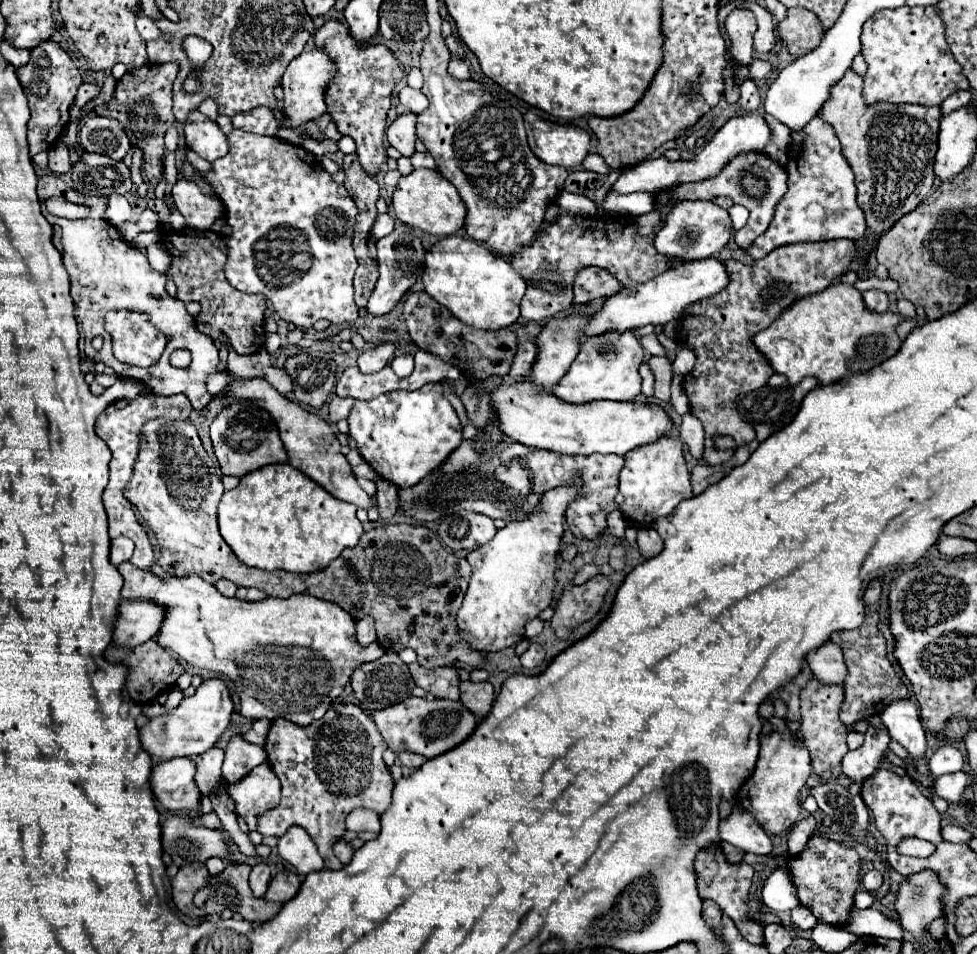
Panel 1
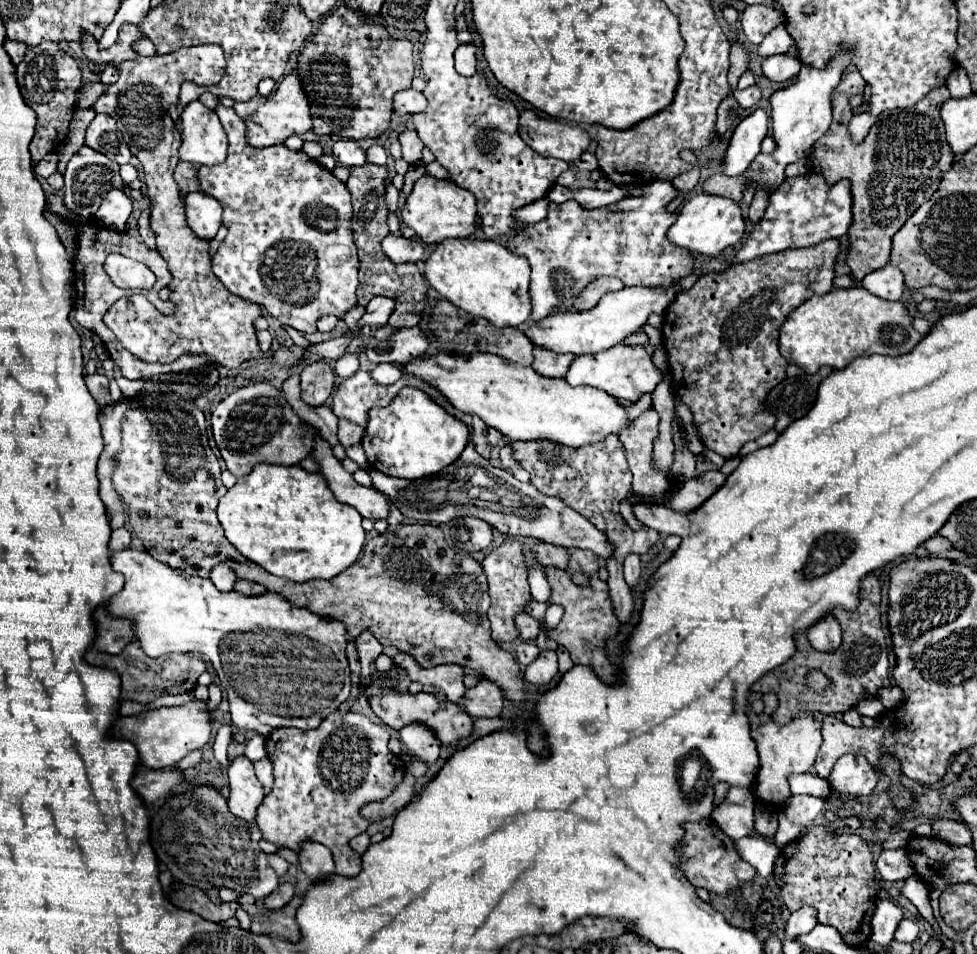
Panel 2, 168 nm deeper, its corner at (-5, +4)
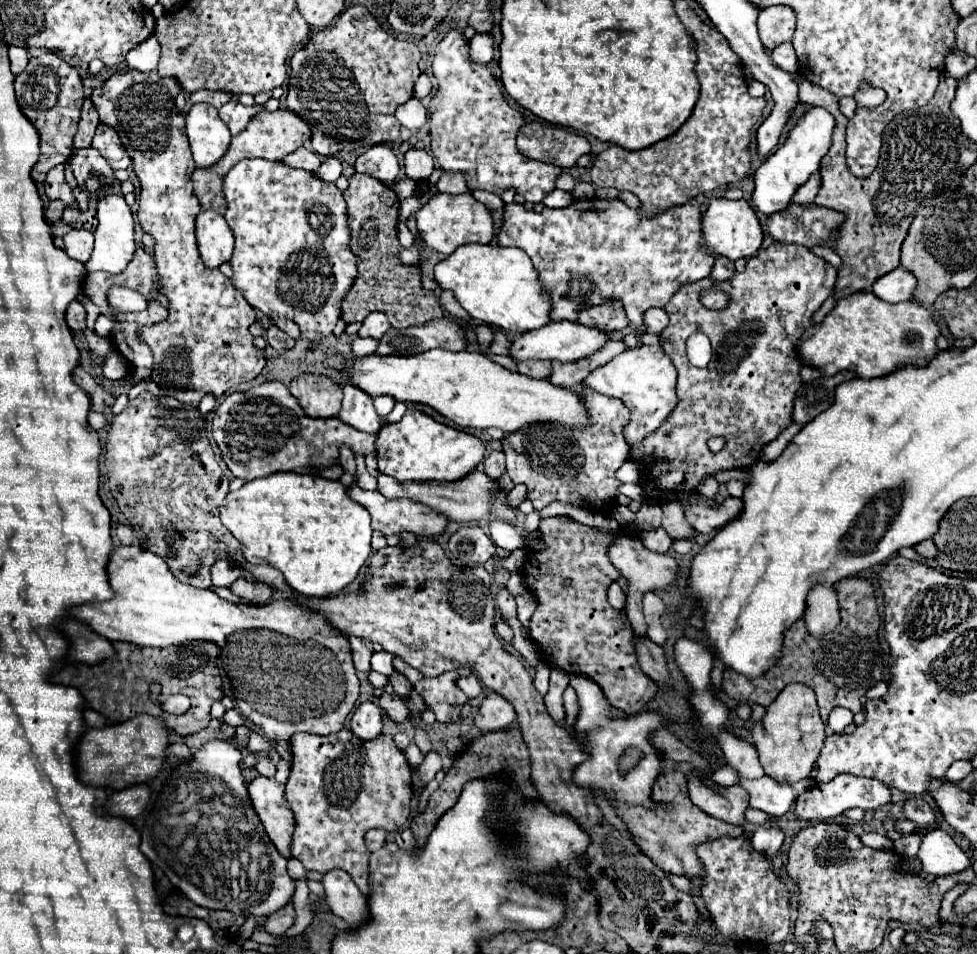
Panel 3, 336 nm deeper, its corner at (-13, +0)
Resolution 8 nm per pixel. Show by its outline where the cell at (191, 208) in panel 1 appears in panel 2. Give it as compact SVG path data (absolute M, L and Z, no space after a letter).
M190 193L184 199L186 221L196 237L212 241L222 225L222 205L206 193Z

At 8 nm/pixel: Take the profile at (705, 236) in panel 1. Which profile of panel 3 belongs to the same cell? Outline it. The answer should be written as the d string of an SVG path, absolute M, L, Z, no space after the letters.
M720 197L720 199L710 199L710 205L706 213L702 215L702 237L704 237L704 245L708 247L708 251L736 261L740 257L756 255L762 243L762 227L758 223L756 213L744 199L730 201L730 199Z

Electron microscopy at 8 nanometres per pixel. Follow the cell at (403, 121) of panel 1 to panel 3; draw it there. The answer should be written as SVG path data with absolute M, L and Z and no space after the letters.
M408 149L408 153L404 155L404 171L408 177L412 177L414 181L424 181L430 177L434 169L434 157L426 151L426 149Z

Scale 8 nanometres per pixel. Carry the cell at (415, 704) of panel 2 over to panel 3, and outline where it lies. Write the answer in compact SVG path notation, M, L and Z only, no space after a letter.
M382 693L380 699L378 699L378 705L384 709L384 713L396 721L396 723L402 723L408 719L408 707L404 707L404 703L400 699L394 699L392 695L388 693Z

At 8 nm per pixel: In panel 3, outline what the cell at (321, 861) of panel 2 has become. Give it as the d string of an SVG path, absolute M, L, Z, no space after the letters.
M330 869L322 875L322 885L326 905L348 925L358 927L368 919L366 895L360 893L360 889L354 885L352 877L346 871Z

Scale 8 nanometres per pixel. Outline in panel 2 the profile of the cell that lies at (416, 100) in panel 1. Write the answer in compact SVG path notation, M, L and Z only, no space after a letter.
M404 89L404 91L398 91L392 99L392 111L396 115L414 115L414 113L420 113L426 109L426 99L420 91L414 91L414 89Z

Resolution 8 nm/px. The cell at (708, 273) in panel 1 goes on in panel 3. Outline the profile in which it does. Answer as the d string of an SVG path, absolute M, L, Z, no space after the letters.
M550 321L546 327L518 335L512 341L512 355L518 361L526 361L526 359L552 361L552 359L556 359L560 363L568 363L568 361L576 361L576 359L582 359L582 357L588 357L588 355L600 351L612 337L614 337L612 331L604 331L598 327L586 327L586 325L574 323L574 321Z

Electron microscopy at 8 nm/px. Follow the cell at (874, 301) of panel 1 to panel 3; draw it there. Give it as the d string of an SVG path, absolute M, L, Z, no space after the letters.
M896 267L894 271L886 273L884 277L880 277L874 283L872 293L876 293L882 301L902 303L902 301L912 299L914 287L916 287L916 277L908 271L904 271L902 267Z

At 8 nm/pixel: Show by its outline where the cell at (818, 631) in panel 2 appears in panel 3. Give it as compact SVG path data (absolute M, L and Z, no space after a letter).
M816 585L808 595L808 607L804 613L804 621L812 637L824 637L832 633L840 623L836 591L824 585Z

